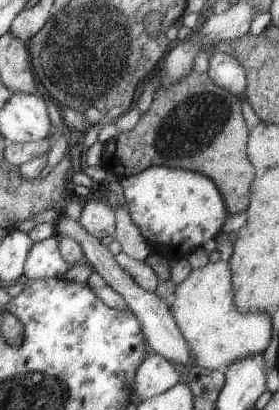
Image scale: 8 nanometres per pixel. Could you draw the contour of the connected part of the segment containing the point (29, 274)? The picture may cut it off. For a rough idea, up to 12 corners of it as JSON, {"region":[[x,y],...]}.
{"region":[[58,237],[33,242],[21,279],[62,278],[69,269]]}

